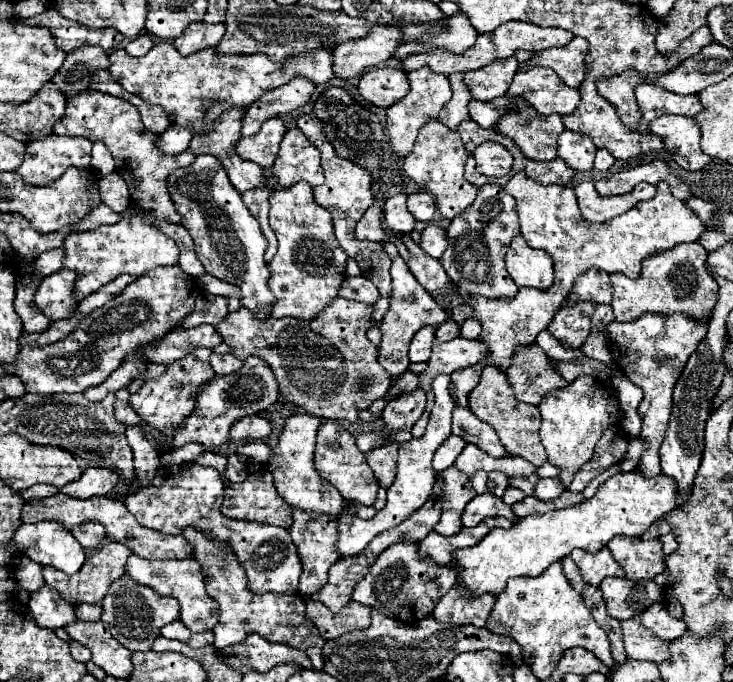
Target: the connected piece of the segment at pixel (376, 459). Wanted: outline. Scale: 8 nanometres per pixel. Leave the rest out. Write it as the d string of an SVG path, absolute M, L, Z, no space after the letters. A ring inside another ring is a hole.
M388 443L384 447L378 447L378 449L372 449L370 453L366 453L366 461L372 467L380 487L384 487L384 489L388 489L394 481L396 457L398 457L398 443Z

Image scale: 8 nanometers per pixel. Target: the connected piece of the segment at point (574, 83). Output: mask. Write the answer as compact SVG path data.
M574 37L564 47L554 47L554 49L536 53L534 59L530 59L524 65L526 67L534 67L534 65L550 67L570 87L578 87L584 81L584 73L586 73L586 67L584 67L586 53L588 53L588 41L582 37Z

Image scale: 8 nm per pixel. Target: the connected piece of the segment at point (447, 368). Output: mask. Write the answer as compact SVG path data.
M464 337L452 339L448 343L434 343L432 347L432 357L428 361L428 367L420 373L420 389L424 389L426 393L432 389L432 382L436 375L440 373L454 373L458 367L456 365L474 365L480 359L486 357L486 345L480 343L478 339L468 341Z

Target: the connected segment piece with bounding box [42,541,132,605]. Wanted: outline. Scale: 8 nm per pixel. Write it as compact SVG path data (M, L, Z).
M108 543L104 545L100 551L96 551L92 557L86 559L86 565L82 565L82 569L74 575L66 575L66 573L60 573L58 569L52 569L52 567L44 567L42 573L44 573L44 581L48 587L56 589L60 593L60 597L72 605L80 605L80 603L96 603L100 601L108 587L112 585L112 581L120 579L124 575L124 567L126 567L126 561L128 557L132 555L132 551L122 545L122 543Z

